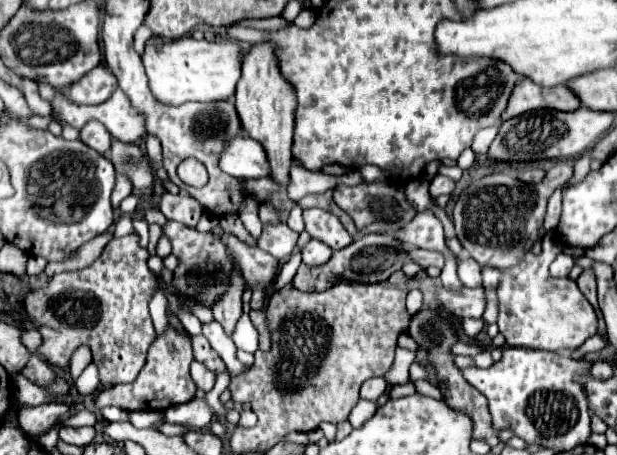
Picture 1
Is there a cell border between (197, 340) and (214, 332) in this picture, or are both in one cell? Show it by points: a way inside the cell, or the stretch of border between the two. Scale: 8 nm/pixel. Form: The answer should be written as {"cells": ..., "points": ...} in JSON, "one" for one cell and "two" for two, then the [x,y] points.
{"cells":"two","points":[[202,335],[208,339],[212,349],[224,360],[228,372]]}

